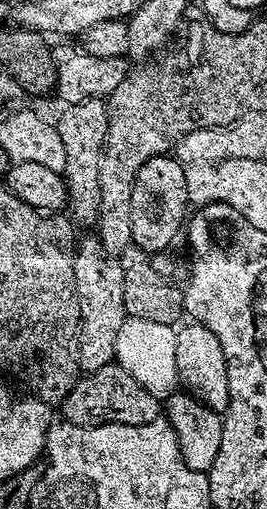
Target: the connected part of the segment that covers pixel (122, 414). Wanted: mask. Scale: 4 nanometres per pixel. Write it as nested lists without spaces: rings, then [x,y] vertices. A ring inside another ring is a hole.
[[[115,362],[102,366],[102,370],[85,372],[75,386],[66,394],[62,405],[63,419],[74,426],[93,428],[103,424],[142,426],[161,419],[161,397],[150,394],[120,364]]]

